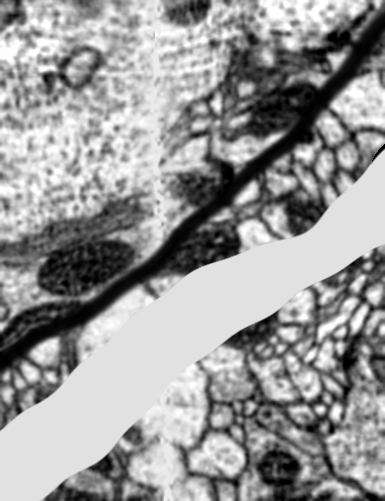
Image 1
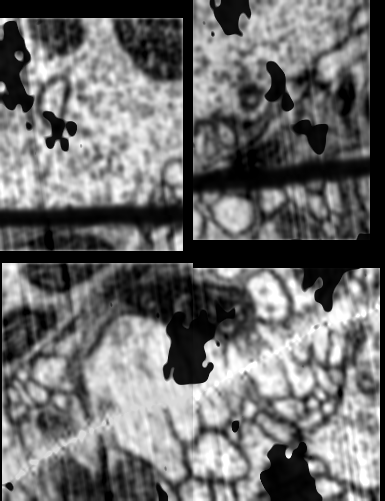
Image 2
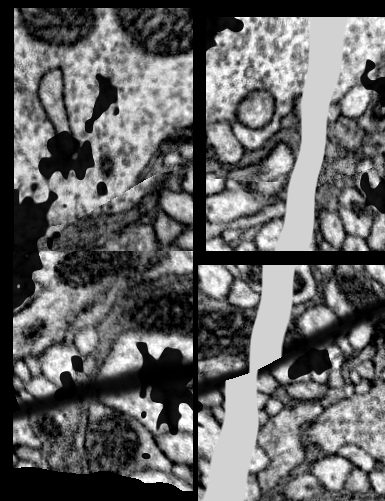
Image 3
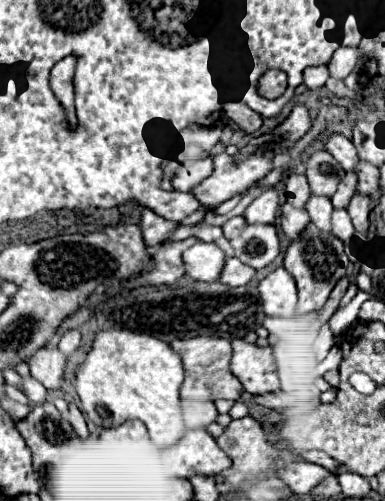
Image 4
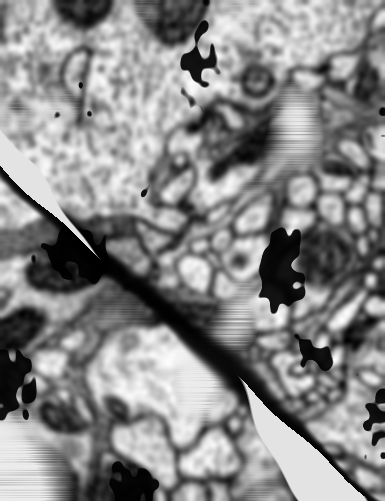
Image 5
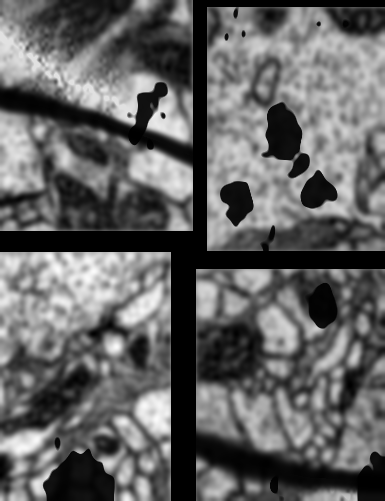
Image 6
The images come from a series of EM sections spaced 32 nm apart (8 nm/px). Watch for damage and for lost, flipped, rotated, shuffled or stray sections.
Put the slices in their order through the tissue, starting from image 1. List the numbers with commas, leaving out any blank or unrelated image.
1, 6, 2, 5, 4, 3

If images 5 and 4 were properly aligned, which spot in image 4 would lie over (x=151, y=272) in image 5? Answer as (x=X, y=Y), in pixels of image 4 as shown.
(x=150, y=267)

